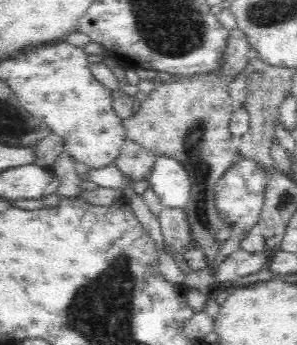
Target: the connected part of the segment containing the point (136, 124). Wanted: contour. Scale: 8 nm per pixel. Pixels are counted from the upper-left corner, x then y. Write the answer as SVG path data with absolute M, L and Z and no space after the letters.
M237 27L232 28L227 34L227 42L225 42L224 54L219 60L219 68L199 72L199 74L193 76L170 74L167 81L161 82L157 88L148 94L148 98L141 102L135 114L123 119L121 122L126 138L134 140L140 147L157 157L173 157L185 167L191 183L190 199L185 208L188 223L191 227L195 246L205 253L210 263L220 248L220 245L215 243L215 232L222 228L221 215L217 213L217 207L215 207L215 186L218 180L240 158L239 151L232 150L230 147L234 138L230 131L230 118L232 117L235 102L230 92L228 92L228 86L246 68L249 60L247 57L249 49L245 33Z

